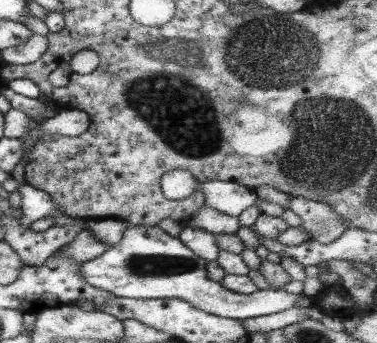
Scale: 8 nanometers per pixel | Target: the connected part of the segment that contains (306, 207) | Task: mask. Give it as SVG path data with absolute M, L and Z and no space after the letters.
M295 196L288 197L287 200L287 209L299 217L300 228L307 239L327 245L346 231L329 205Z

